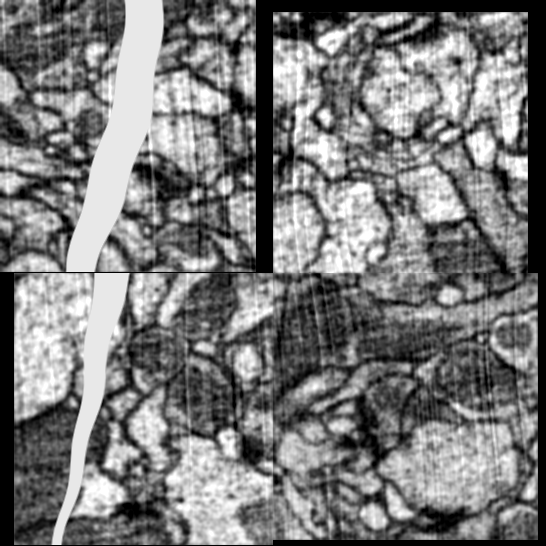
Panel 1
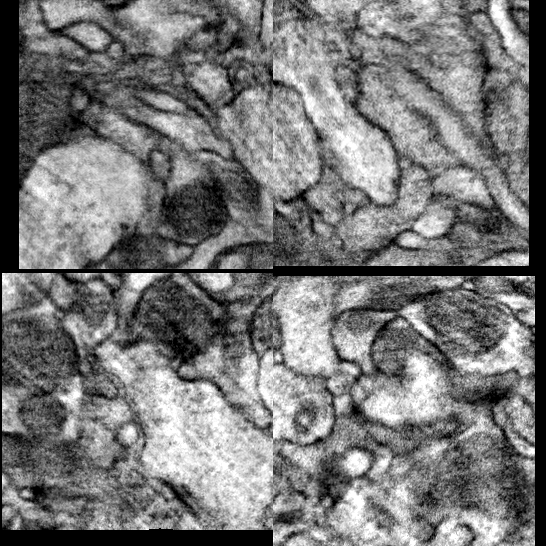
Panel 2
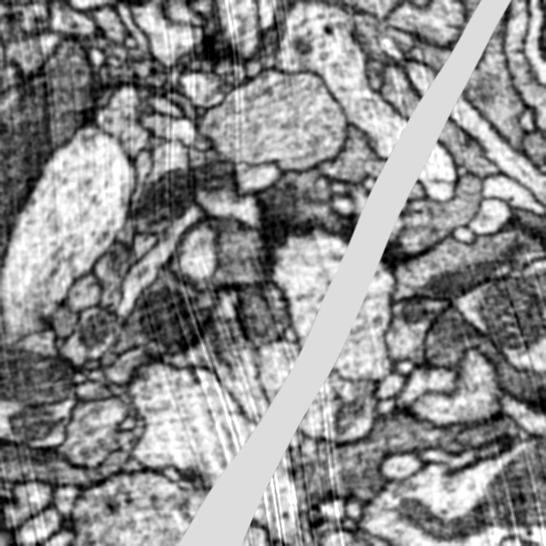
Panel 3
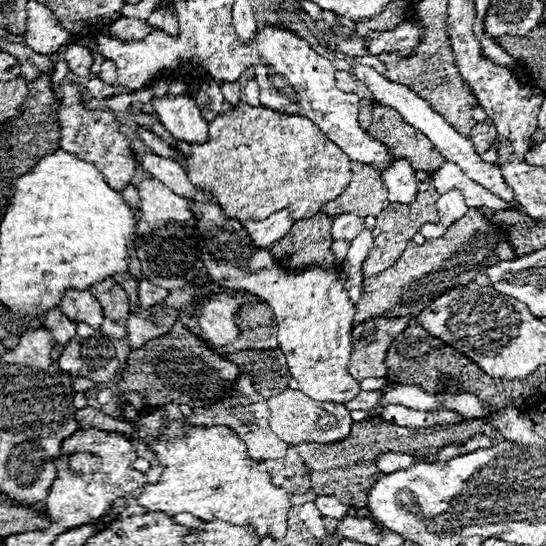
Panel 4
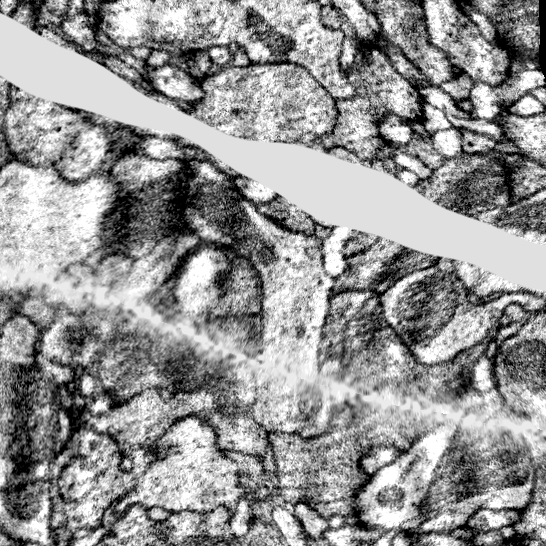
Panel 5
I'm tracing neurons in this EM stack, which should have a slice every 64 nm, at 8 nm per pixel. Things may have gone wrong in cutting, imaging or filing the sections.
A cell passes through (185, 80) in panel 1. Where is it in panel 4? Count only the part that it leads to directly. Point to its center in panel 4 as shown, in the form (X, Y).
(290, 76)

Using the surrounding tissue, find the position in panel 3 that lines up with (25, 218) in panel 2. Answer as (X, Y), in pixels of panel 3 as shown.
(22, 243)

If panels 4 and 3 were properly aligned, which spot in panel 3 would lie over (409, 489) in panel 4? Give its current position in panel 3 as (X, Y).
(419, 495)

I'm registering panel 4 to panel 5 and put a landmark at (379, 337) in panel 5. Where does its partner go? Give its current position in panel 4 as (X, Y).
(435, 354)

